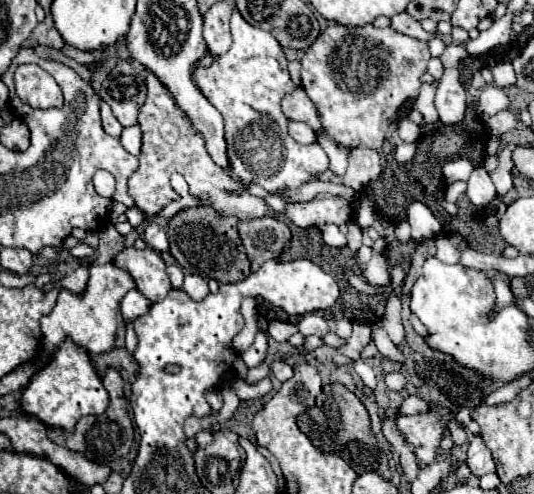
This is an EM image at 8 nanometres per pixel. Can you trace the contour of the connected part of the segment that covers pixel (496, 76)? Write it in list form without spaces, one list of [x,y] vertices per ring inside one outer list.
[[[501,62],[491,69],[493,73],[493,83],[497,87],[511,87],[515,85],[515,71],[511,62]]]

